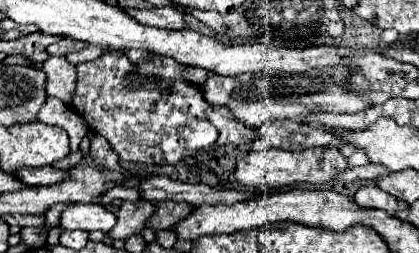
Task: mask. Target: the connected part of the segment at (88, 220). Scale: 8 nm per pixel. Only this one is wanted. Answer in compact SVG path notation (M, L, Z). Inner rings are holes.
M68 205L60 215L60 229L66 231L104 231L112 229L116 225L114 213L104 205Z

